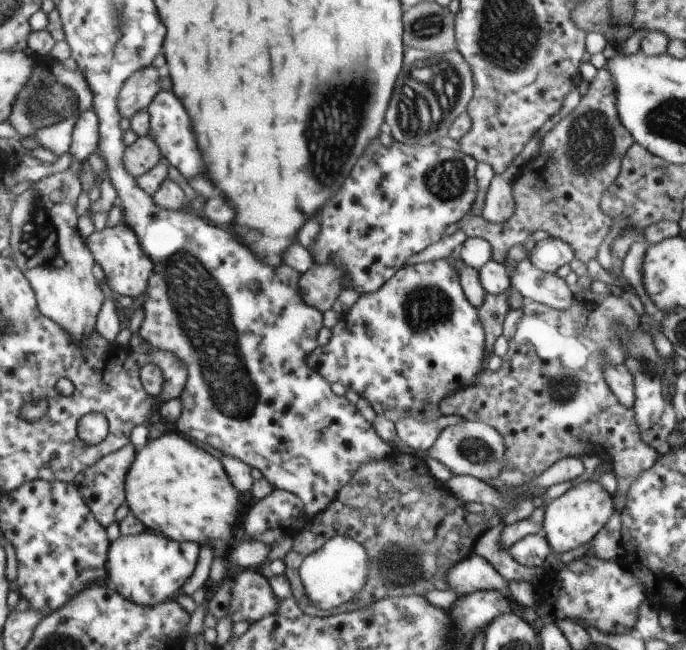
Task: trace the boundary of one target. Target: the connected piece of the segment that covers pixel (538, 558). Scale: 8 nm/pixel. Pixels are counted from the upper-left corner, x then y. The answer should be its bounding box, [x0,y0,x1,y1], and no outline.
[509,534,551,568]

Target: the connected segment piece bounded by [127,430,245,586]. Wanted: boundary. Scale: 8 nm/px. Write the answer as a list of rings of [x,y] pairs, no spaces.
[[[168,430],[142,450],[139,448],[127,482],[131,513],[136,514],[148,529],[163,533],[172,540],[198,542],[214,548],[211,580],[216,586],[227,580],[228,562],[224,552],[230,542],[234,544],[234,526],[242,518],[244,496],[236,484],[230,482],[223,460],[214,458],[214,454],[178,434],[178,430]]]

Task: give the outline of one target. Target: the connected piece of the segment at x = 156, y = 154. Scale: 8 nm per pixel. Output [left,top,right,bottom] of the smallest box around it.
[125,136,163,177]

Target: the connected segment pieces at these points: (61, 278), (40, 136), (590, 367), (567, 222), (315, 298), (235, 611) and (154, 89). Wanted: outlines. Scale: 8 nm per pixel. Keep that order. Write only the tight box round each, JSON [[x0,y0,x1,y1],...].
[[11,165,106,344],[9,59,95,157],[440,293,660,510],[457,66,636,265],[299,265,346,314],[229,570,279,622],[119,66,162,120]]

